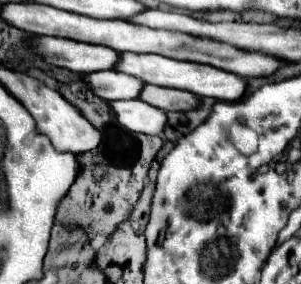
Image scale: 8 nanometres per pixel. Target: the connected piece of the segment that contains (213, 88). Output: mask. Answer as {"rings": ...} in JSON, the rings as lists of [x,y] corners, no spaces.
{"rings":[[[121,53],[121,61],[117,61],[117,71],[127,73],[131,77],[139,77],[145,83],[151,85],[161,85],[161,87],[175,87],[175,89],[185,89],[191,91],[193,95],[199,97],[211,97],[221,99],[221,101],[237,101],[245,93],[245,81],[237,77],[235,73],[211,67],[211,65],[201,65],[201,63],[191,63],[191,61],[177,61],[171,57],[163,55],[149,55],[149,53]]]}

